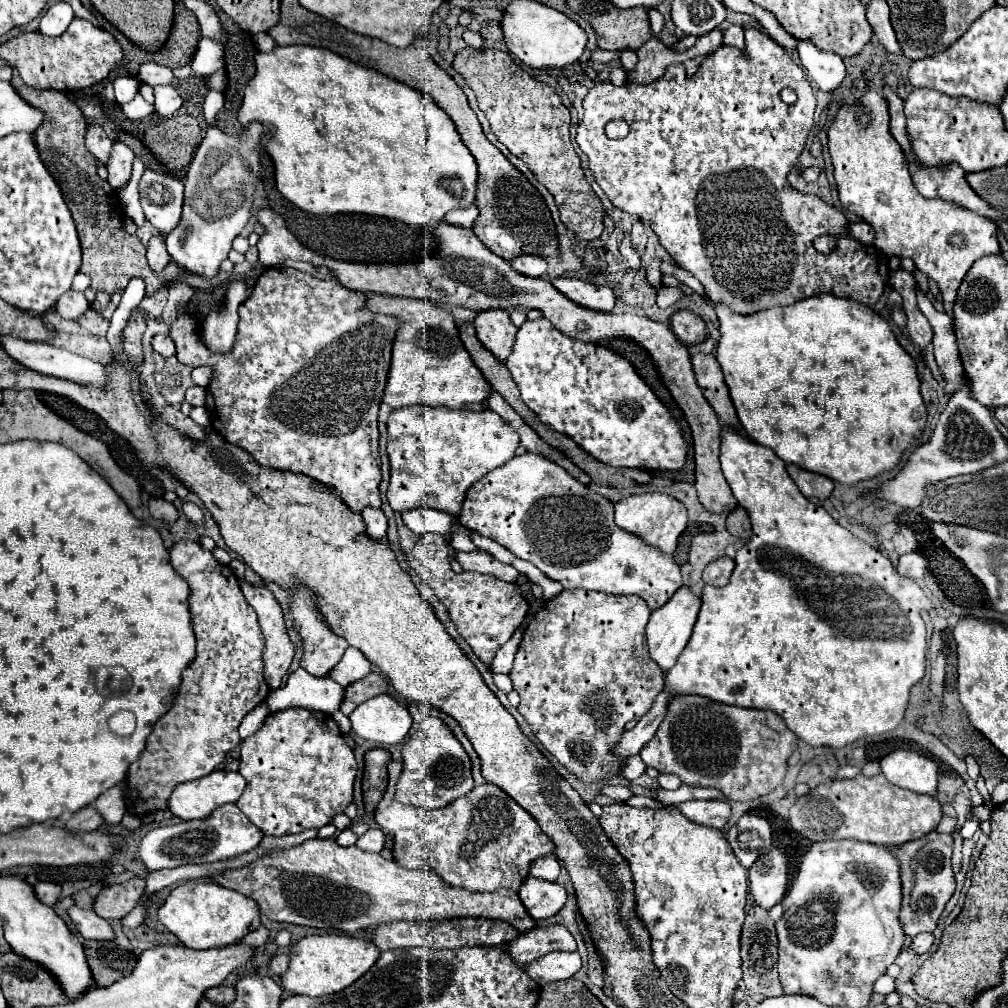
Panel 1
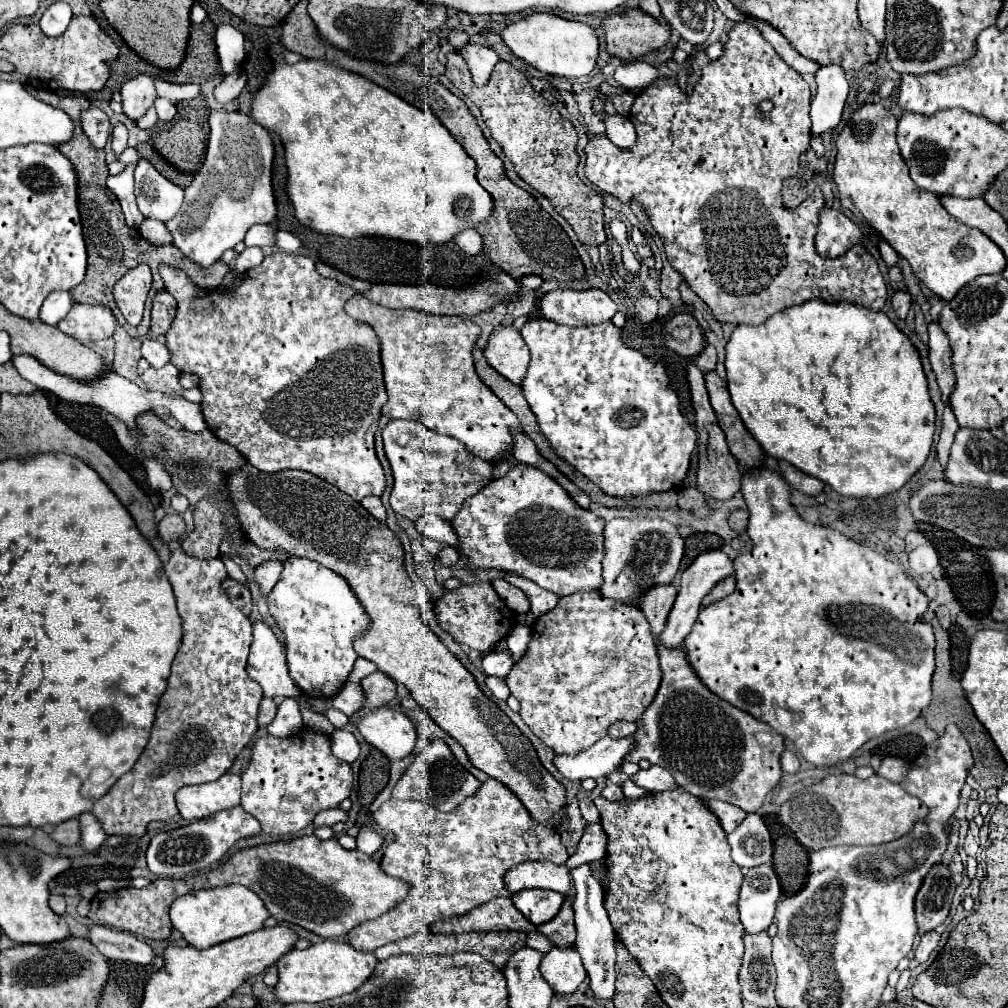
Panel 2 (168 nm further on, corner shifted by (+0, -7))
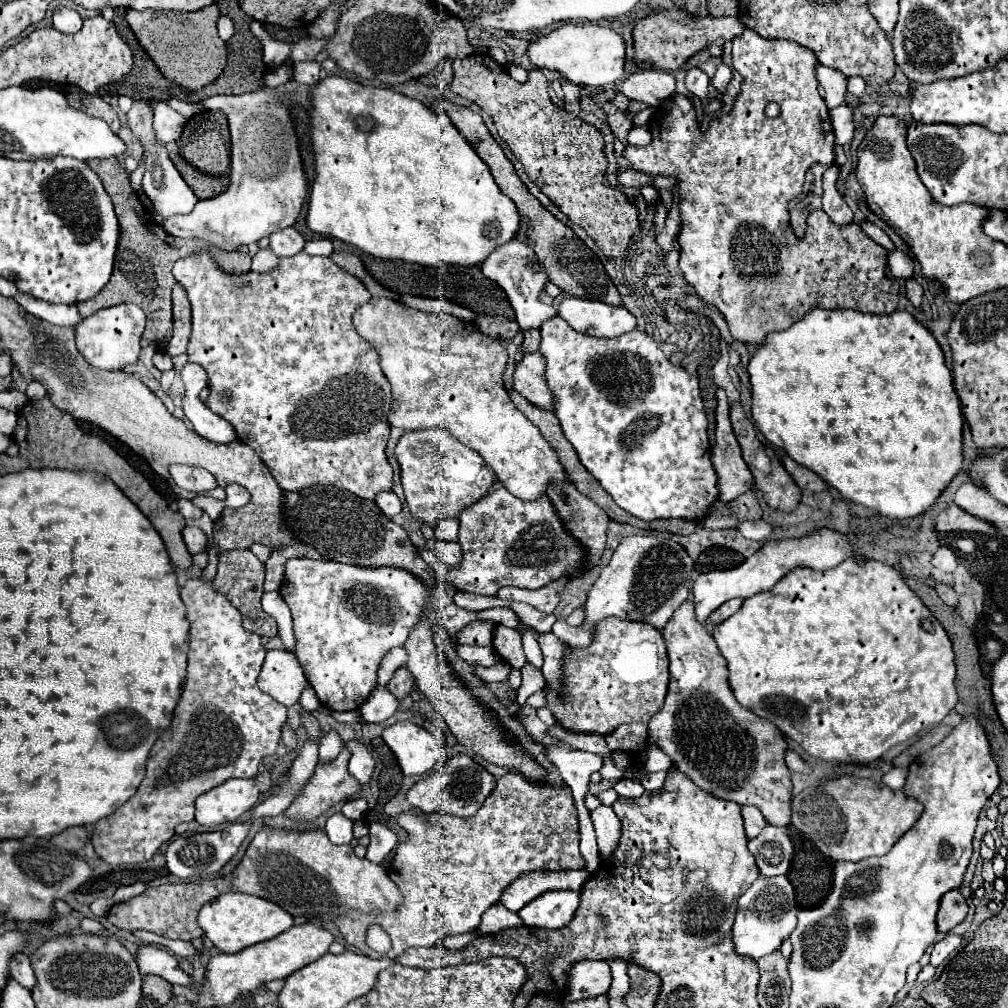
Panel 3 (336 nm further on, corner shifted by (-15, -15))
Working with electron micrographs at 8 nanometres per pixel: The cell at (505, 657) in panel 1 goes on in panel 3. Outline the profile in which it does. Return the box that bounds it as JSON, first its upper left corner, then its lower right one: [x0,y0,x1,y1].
[475,661,511,683]

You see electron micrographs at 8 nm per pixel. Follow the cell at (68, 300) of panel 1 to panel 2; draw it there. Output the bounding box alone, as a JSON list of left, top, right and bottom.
[58,305,116,343]

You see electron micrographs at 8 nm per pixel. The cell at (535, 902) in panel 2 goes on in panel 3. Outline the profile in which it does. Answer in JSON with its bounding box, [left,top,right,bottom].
[519,891,579,929]

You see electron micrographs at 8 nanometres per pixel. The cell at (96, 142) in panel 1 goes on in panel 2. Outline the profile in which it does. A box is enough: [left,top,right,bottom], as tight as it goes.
[80,107,110,149]

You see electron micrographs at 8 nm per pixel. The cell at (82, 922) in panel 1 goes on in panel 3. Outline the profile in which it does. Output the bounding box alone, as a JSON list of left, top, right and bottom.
[135,943,191,985]

